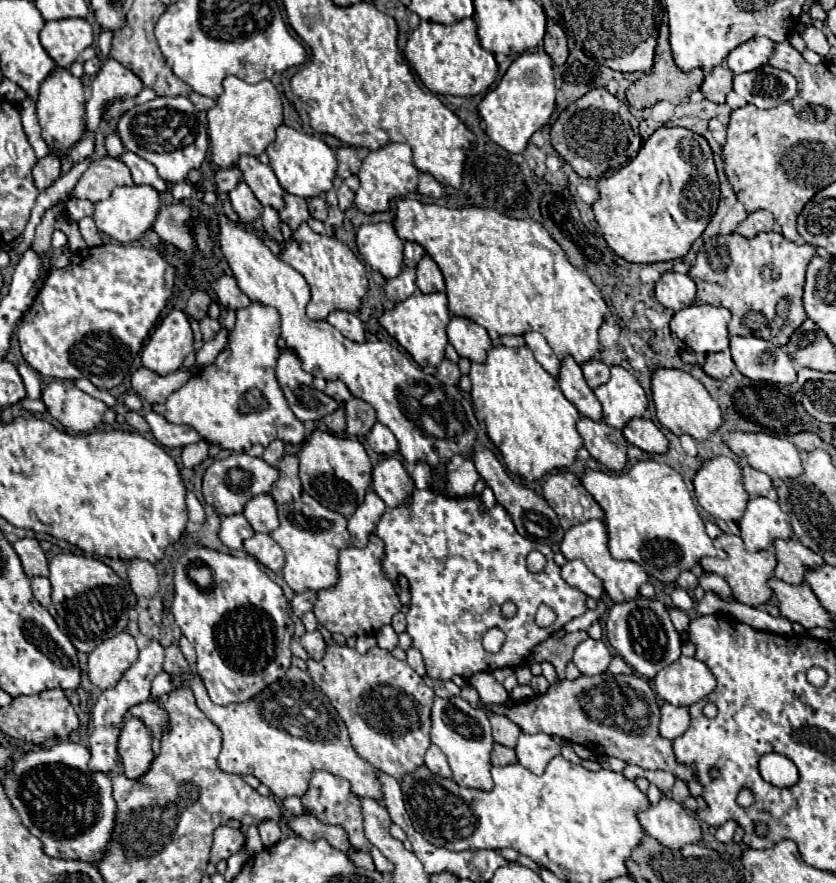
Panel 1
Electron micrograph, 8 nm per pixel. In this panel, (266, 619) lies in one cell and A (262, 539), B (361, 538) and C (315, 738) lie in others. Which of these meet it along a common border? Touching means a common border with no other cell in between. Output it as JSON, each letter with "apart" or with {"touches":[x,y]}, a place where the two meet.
{"A":{"touches":[254,557]},"B":"apart","C":{"touches":[235,702]}}

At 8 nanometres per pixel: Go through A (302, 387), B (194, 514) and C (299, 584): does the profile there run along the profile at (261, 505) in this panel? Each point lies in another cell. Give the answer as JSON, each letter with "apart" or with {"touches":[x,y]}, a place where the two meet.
{"A":"apart","B":"apart","C":{"touches":[277,518]}}

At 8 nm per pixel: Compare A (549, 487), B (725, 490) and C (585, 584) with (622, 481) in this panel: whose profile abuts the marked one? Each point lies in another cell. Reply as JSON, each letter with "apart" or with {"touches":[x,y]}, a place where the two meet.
{"A":{"touches":[591,496]},"B":{"touches":[694,499]},"C":"apart"}

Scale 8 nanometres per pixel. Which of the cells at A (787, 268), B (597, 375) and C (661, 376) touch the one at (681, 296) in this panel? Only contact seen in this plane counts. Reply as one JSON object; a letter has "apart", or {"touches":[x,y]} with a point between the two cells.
{"A":{"touches":[694,283]},"B":"apart","C":"apart"}

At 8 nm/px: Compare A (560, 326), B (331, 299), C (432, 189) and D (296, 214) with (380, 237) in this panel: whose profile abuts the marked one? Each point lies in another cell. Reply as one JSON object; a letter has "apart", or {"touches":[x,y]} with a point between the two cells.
{"A":{"touches":[397,233]},"B":{"touches":[360,258]},"C":"apart","D":"apart"}

